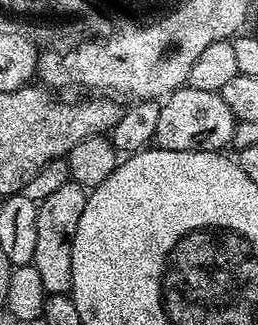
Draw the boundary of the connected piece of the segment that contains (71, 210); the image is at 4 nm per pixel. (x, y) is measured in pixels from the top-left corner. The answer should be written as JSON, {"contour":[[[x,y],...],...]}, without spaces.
{"contour":[[[74,182],[59,187],[49,198],[38,201],[37,247],[31,259],[38,271],[48,296],[66,296],[73,282],[73,238],[81,223],[89,192]]]}

